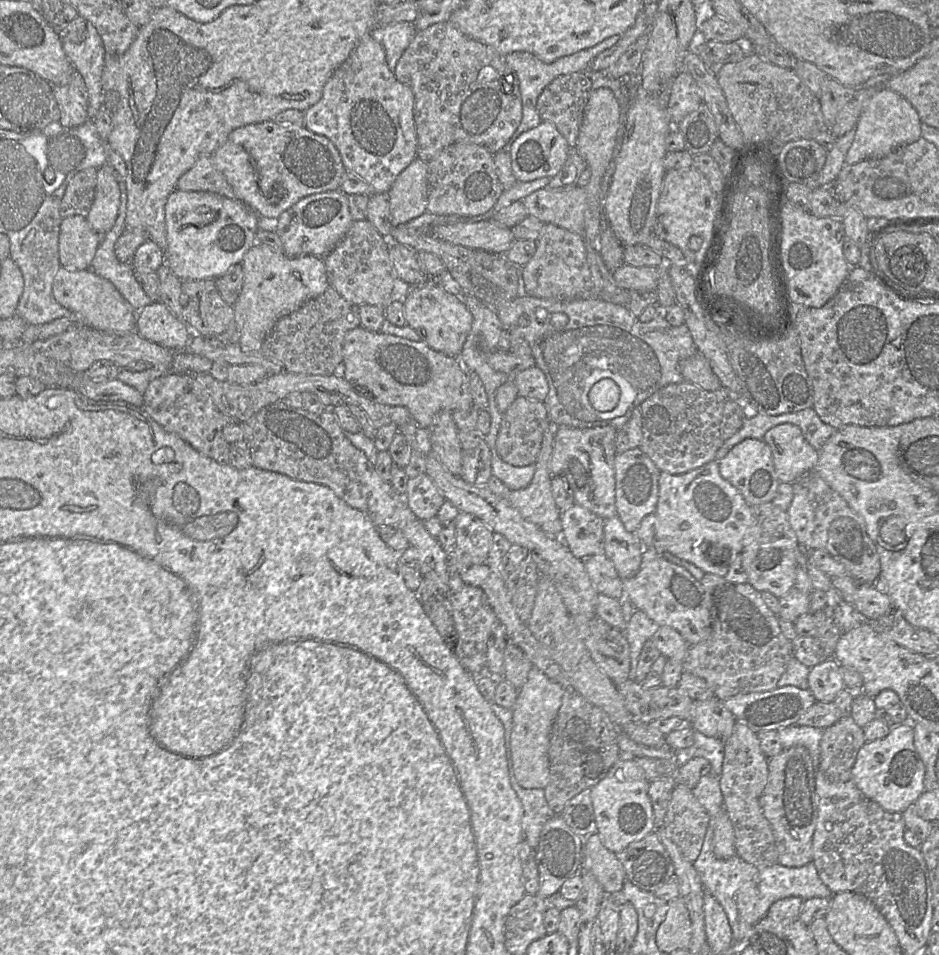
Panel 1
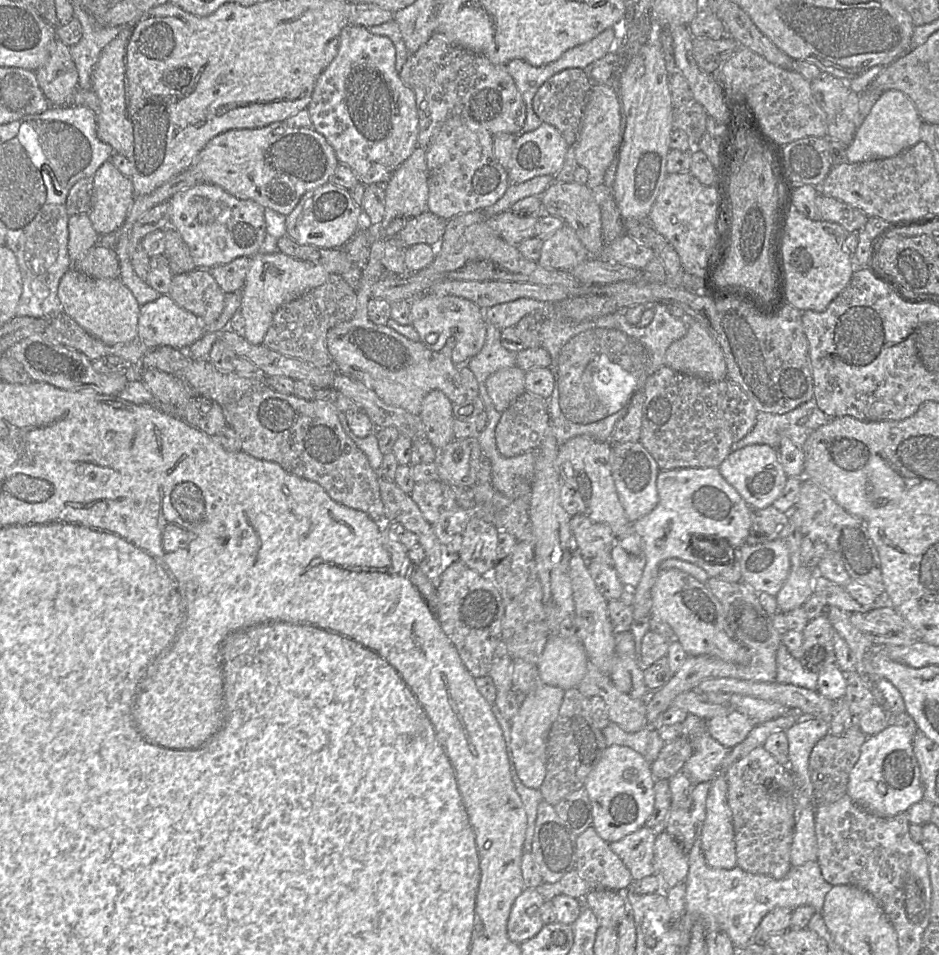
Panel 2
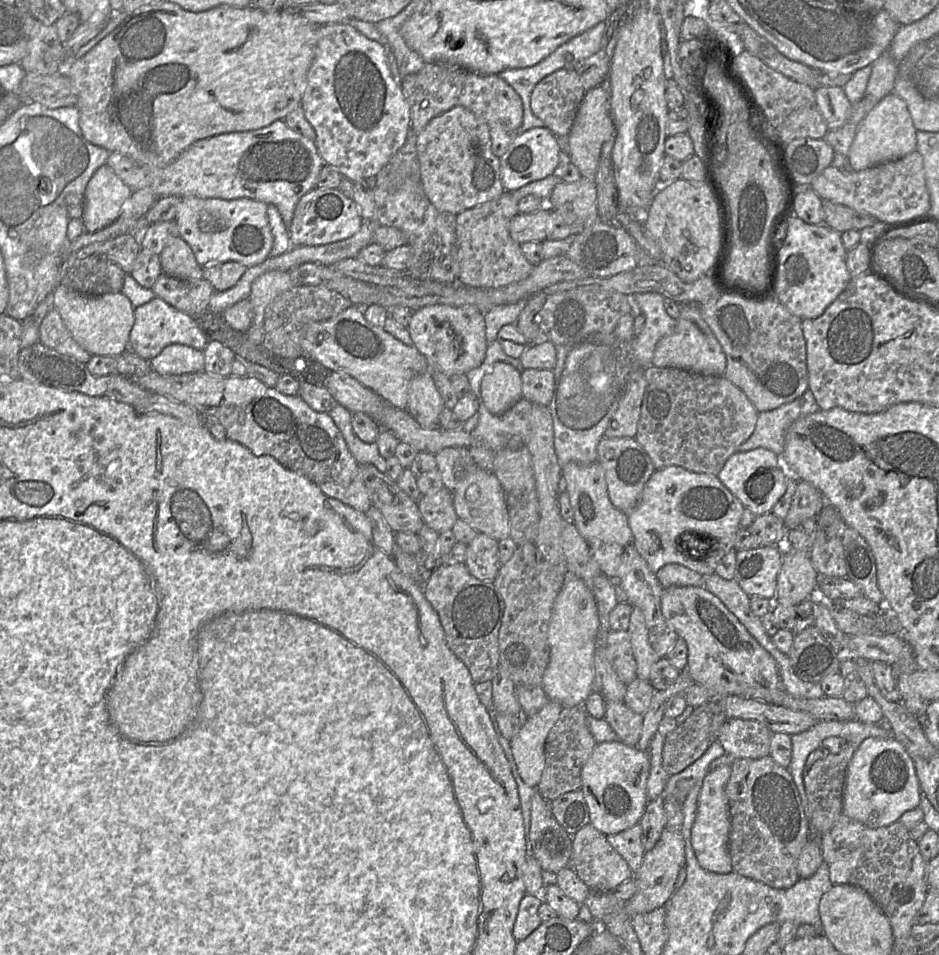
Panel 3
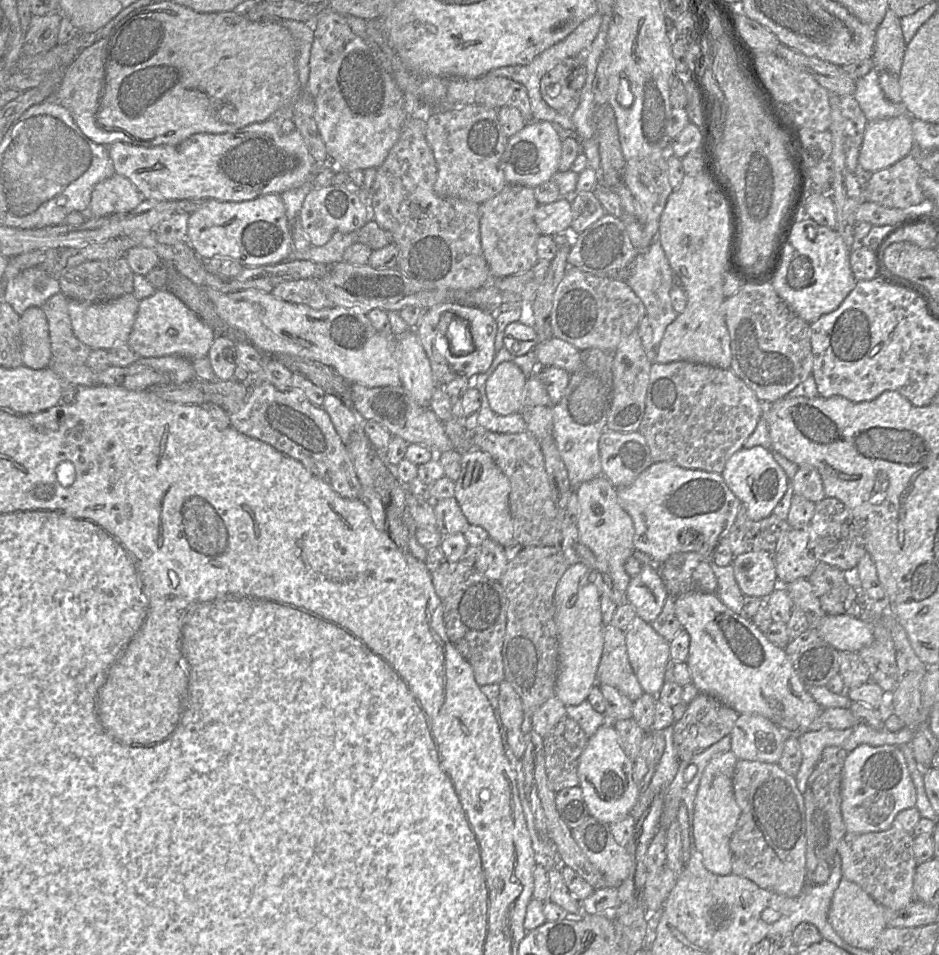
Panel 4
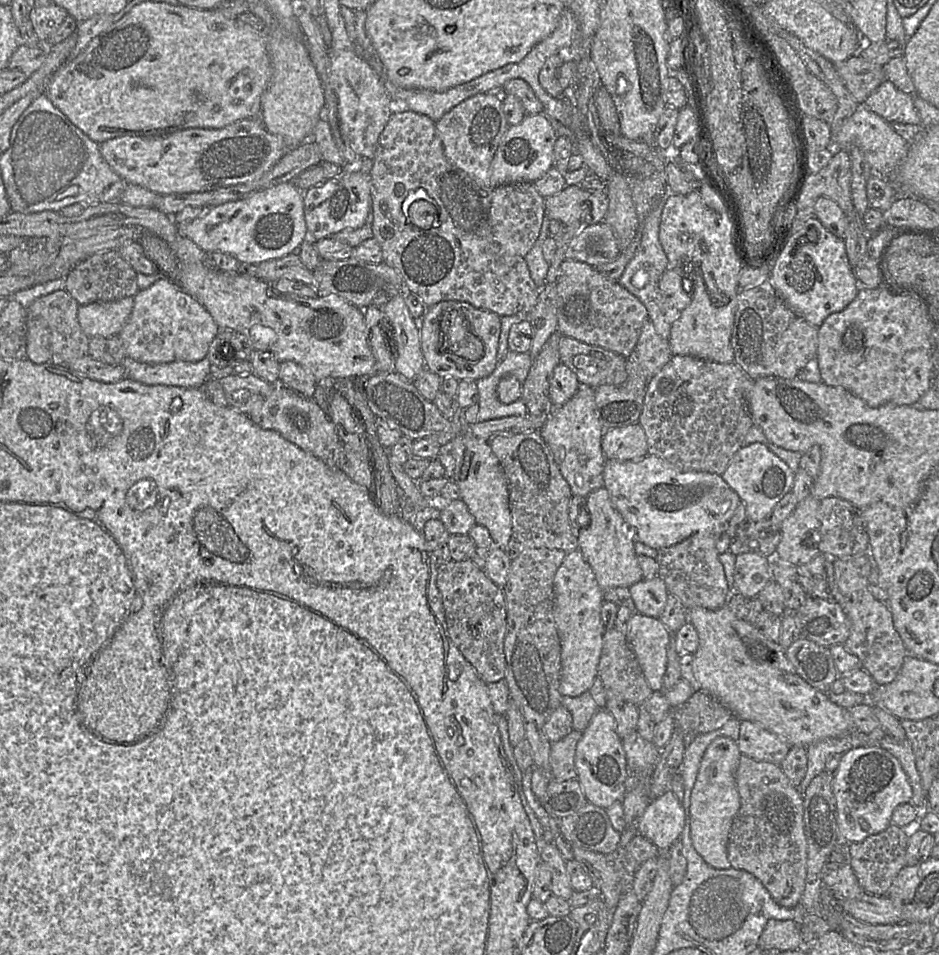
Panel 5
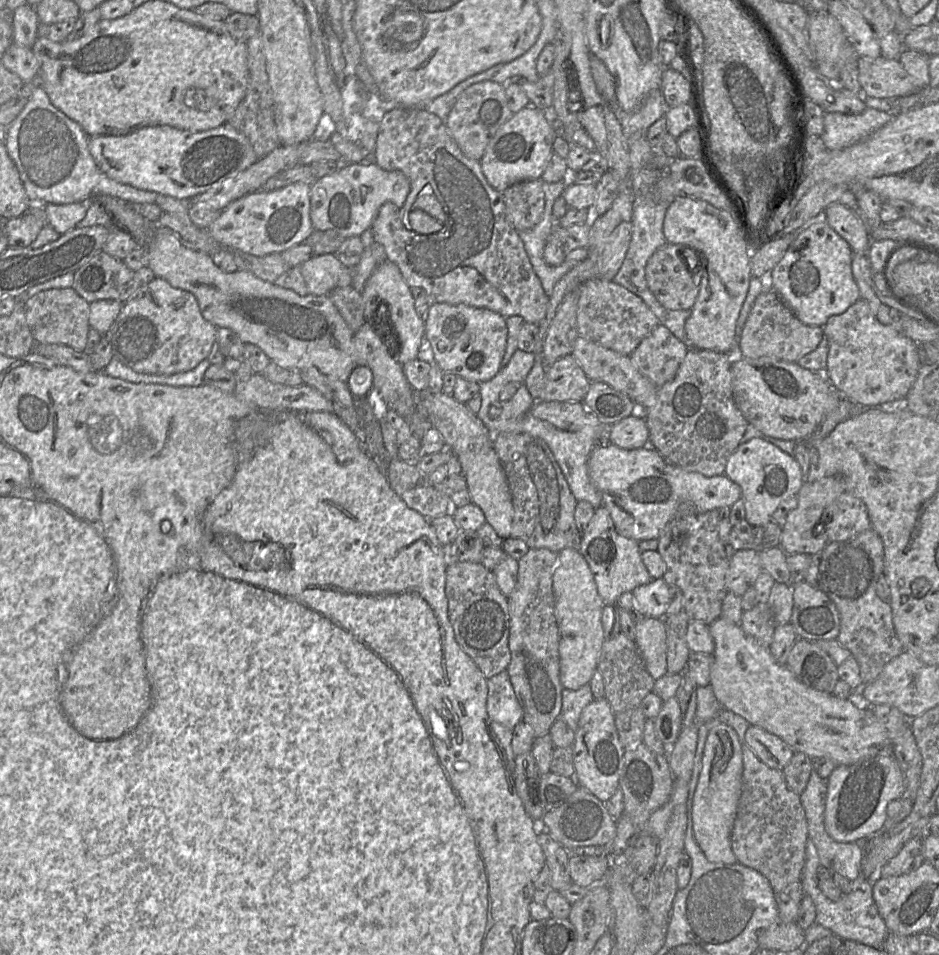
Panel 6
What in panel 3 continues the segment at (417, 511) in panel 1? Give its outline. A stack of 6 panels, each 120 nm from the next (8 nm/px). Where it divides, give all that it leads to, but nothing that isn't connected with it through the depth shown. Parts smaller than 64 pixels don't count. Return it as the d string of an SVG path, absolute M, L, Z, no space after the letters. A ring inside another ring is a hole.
M445 488L431 495L423 495L417 504L424 524L438 533L451 530L458 519L453 494Z

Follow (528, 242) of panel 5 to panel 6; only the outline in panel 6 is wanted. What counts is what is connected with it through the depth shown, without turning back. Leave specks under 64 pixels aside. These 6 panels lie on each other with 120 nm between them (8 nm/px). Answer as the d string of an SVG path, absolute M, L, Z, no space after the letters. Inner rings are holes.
M526 180L512 184L502 193L507 221L516 231L533 228L544 211L542 180Z

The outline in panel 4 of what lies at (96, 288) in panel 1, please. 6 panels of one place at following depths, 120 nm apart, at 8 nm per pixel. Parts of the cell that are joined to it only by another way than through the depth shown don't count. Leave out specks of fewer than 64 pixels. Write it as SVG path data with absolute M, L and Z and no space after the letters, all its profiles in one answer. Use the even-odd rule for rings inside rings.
M131 293L106 302L83 303L70 300L68 312L73 333L92 350L109 350L117 344L126 343L136 319L138 305L139 301Z

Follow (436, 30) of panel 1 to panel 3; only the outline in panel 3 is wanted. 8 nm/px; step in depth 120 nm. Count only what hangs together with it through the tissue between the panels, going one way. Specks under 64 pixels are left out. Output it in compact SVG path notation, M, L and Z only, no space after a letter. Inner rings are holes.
M425 63L422 69L401 78L401 88L410 107L411 132L419 135L435 117L461 106L490 124L502 123L518 130L523 123L521 97L499 75L483 75L456 65Z

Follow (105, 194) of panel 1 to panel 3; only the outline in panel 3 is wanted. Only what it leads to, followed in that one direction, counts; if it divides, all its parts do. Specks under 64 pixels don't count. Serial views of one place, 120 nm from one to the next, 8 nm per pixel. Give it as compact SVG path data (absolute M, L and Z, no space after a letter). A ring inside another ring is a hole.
M108 166L99 167L89 180L84 194L84 228L94 233L114 222L133 189Z

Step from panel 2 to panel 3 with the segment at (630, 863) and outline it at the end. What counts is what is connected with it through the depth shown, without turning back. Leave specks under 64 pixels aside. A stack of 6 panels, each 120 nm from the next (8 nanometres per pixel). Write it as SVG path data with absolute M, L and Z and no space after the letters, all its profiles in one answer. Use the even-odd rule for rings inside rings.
M640 822L629 829L606 836L608 843L624 858L635 874L642 865L645 849Z

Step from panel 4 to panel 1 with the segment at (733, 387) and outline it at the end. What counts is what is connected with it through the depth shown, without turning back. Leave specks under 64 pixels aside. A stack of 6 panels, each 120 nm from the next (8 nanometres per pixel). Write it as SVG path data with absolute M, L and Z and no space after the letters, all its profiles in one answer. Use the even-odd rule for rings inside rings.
M688 381L657 390L639 407L643 433L640 449L660 472L672 475L684 474L715 460L718 449L745 420L743 403L729 391L707 391Z

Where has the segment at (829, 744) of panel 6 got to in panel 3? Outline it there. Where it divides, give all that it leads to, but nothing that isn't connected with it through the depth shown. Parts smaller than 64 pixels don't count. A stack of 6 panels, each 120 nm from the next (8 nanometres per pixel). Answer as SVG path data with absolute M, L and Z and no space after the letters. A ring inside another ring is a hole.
M671 586L663 590L661 595L661 612L667 624L674 630L678 638L682 638L687 645L687 665L686 670L694 683L706 688L714 697L724 697L728 695L739 696L749 689L779 689L786 691L784 688L777 664L774 658L756 641L756 639L747 631L747 629L739 622L737 617L733 615L726 606L714 594L706 590L703 586Z

